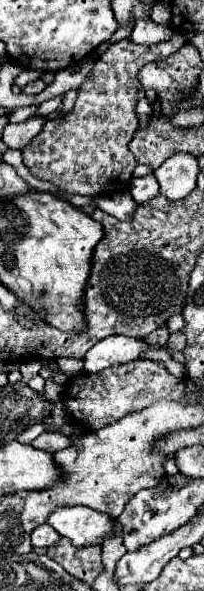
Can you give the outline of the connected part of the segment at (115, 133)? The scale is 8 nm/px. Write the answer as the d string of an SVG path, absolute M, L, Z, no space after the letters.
M175 31L169 41L161 41L157 45L135 45L127 39L113 43L97 57L91 75L79 89L73 111L47 121L43 131L23 149L23 163L27 169L37 179L53 183L65 195L95 197L129 191L137 159L129 151L127 143L139 127L135 105L141 97L145 97L139 71L151 61L167 59L185 43L187 39L179 31Z

